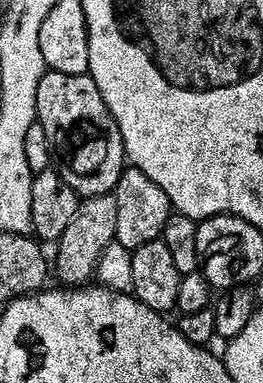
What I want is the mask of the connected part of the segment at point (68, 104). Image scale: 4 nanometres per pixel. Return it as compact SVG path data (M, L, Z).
M45 70L38 81L36 117L38 127L44 130L45 137L56 146L57 153L68 166L68 171L63 172L64 180L81 197L115 192L118 177L126 166L124 142L102 93L98 93L98 85L95 83L93 87L54 87L52 81L54 71Z

